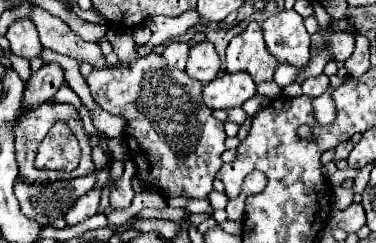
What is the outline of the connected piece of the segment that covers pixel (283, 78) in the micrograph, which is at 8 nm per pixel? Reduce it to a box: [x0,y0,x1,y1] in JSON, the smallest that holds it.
[274,63,302,87]

